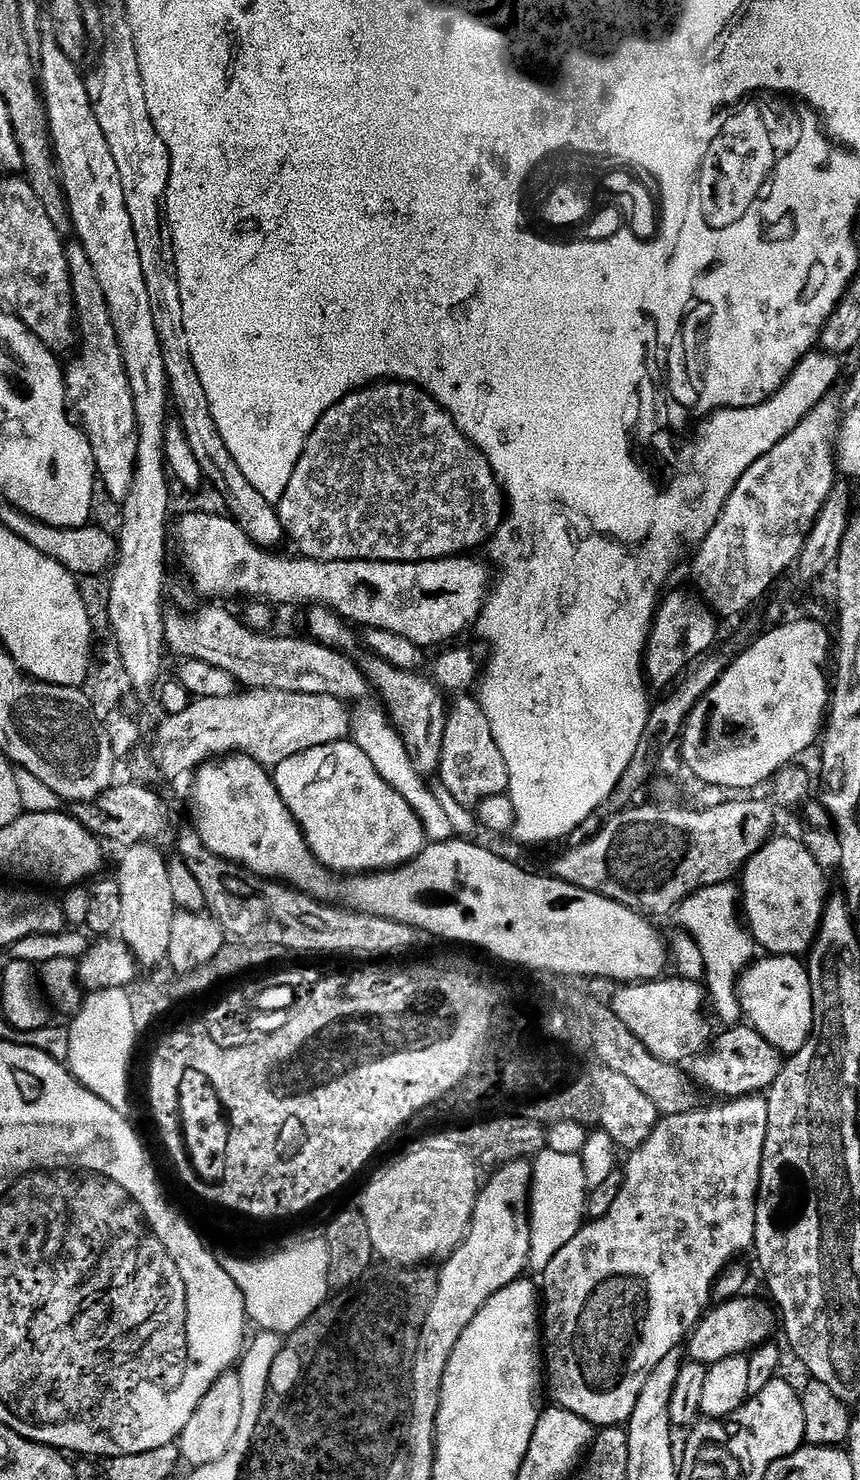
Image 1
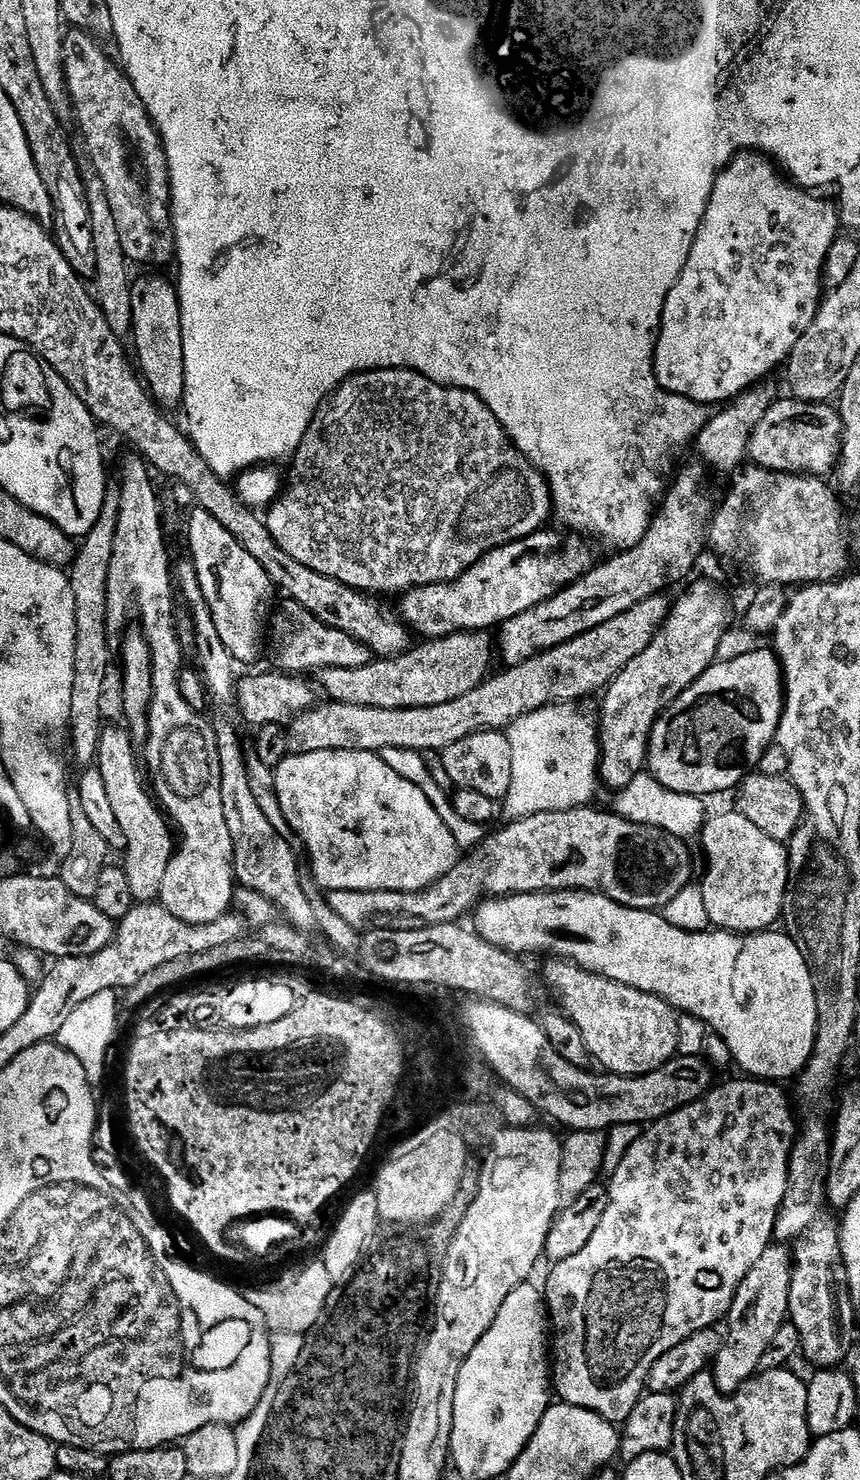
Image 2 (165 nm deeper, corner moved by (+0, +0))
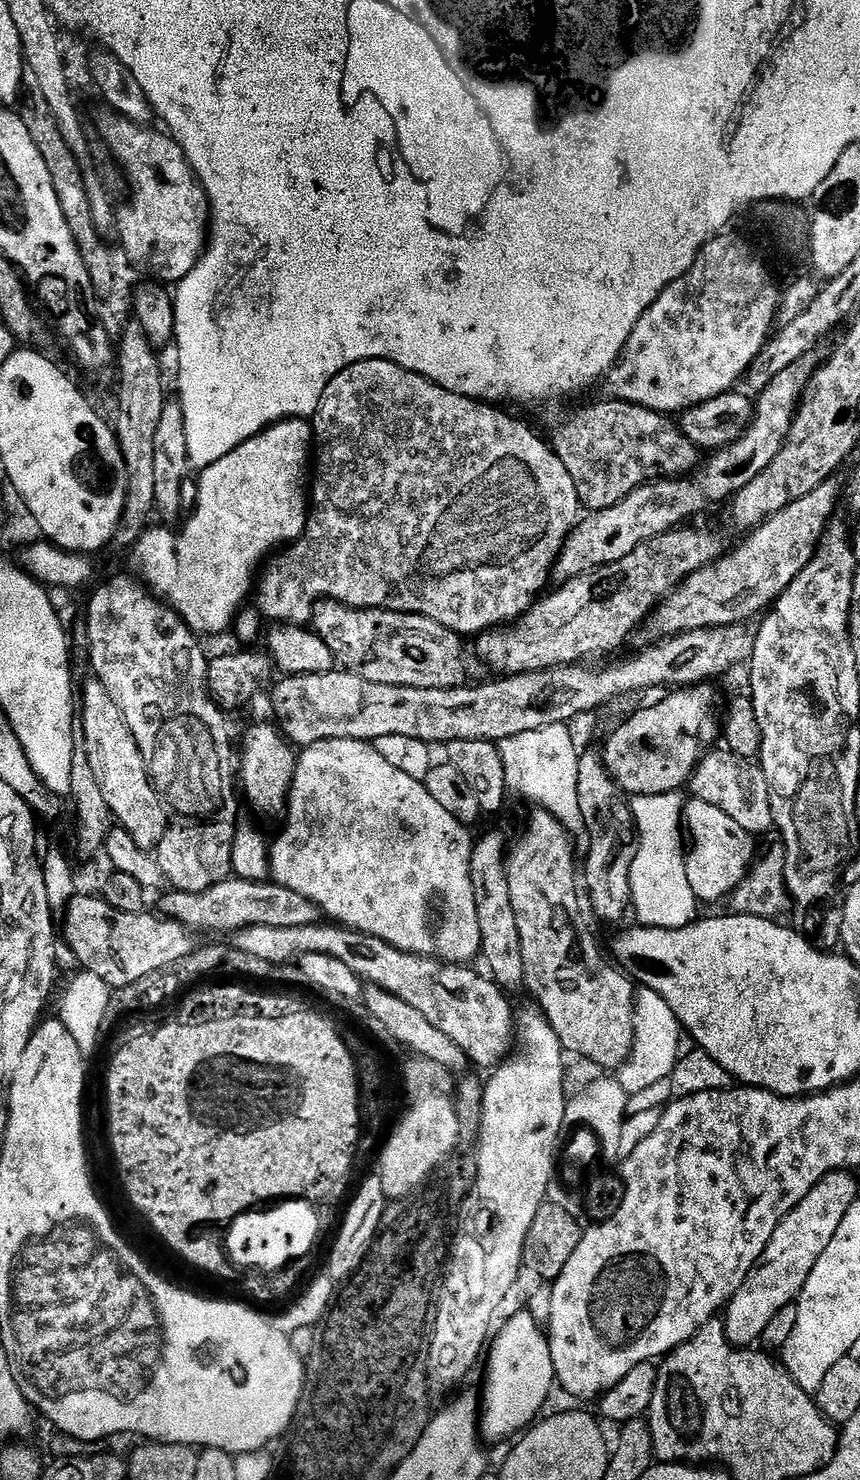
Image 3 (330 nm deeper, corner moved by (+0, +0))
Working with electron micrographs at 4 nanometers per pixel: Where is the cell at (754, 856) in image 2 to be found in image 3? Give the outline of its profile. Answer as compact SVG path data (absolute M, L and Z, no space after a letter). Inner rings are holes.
M689 799L684 806L684 823L690 837L691 848L686 862L686 874L690 878L690 890L694 890L697 901L712 904L715 900L731 897L743 880L752 871L757 859L757 837L751 832L742 830L730 814L718 810L718 806L710 806L710 802Z

